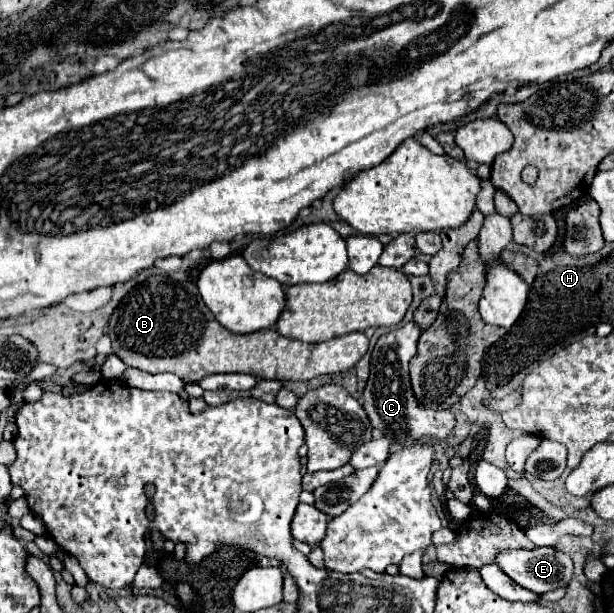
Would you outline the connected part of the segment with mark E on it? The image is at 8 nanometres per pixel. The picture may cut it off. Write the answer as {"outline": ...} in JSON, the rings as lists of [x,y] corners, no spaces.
{"outline":[[[533,548],[533,550],[505,550],[505,552],[497,552],[495,556],[495,564],[519,586],[531,590],[531,592],[539,592],[545,594],[549,590],[555,590],[559,586],[567,586],[573,574],[573,564],[571,558],[563,552],[559,552],[557,548]]]}

